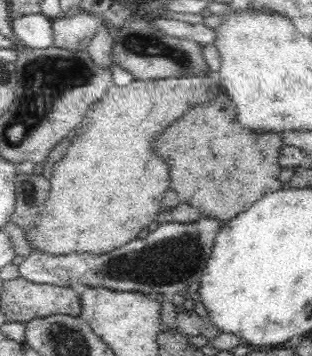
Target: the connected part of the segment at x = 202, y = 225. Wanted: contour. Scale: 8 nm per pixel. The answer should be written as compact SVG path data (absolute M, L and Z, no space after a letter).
M201 217L191 224L181 224L175 221L160 223L156 230L150 232L146 238L131 240L123 246L117 246L109 252L93 254L92 252L69 252L69 254L49 254L42 250L34 250L18 266L20 276L35 284L52 284L58 287L71 288L72 283L84 284L89 288L103 287L117 292L140 292L144 295L160 298L166 294L181 293L189 284L197 282L211 254L213 238L219 232L223 223L210 217Z

